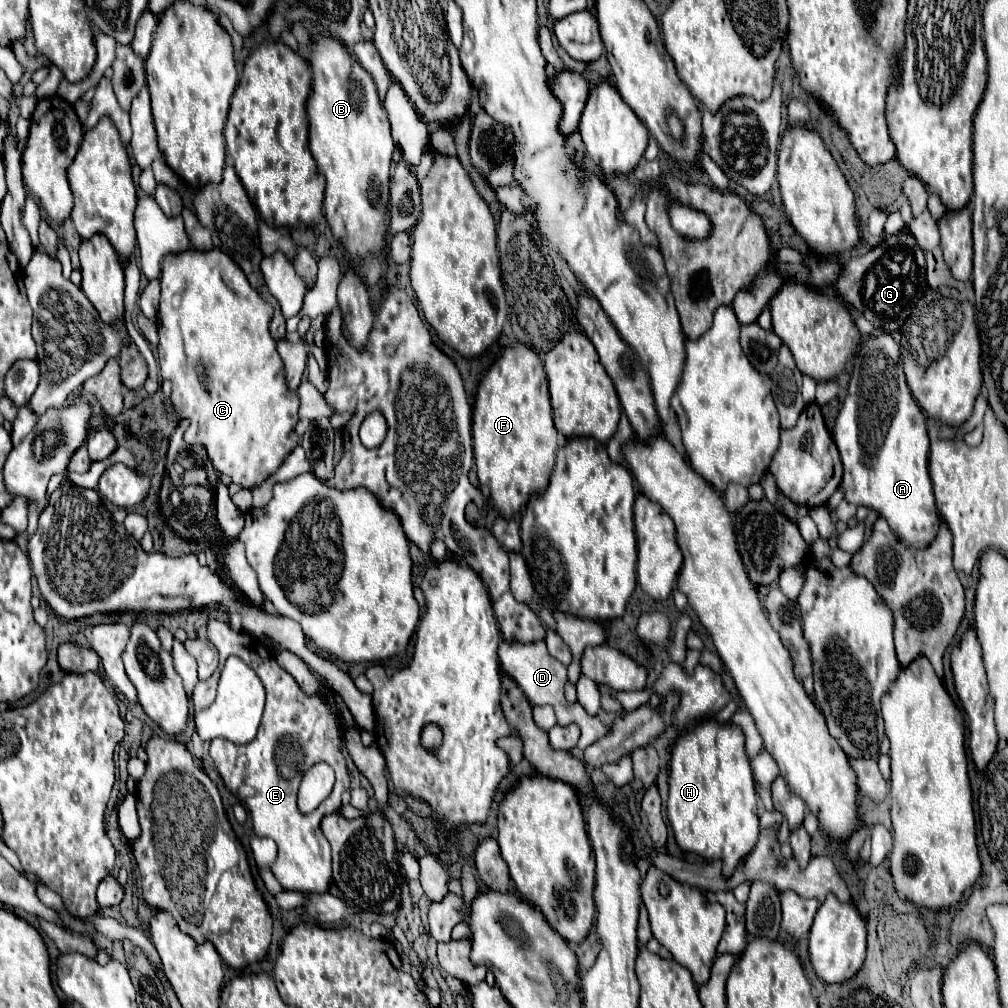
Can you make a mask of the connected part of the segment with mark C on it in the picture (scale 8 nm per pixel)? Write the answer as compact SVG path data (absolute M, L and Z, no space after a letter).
M195 250L165 256L161 262L161 306L159 306L159 372L173 384L173 406L191 426L185 442L203 444L215 470L227 474L235 484L257 486L273 474L285 456L299 444L295 426L299 422L297 394L287 390L283 362L269 336L273 308L249 286L243 270L221 250Z

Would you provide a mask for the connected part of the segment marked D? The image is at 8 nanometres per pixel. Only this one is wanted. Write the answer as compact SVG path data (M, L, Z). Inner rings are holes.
M543 640L539 642L501 642L499 644L499 660L503 670L519 684L519 688L525 692L525 696L529 698L531 704L551 704L557 712L557 720L565 720L565 724L577 724L581 728L579 739L579 748L587 748L591 742L597 742L601 736L607 734L607 726L601 724L599 720L599 732L597 732L597 716L587 714L587 710L583 706L569 706L563 698L563 688L567 684L567 668L555 660L549 652Z

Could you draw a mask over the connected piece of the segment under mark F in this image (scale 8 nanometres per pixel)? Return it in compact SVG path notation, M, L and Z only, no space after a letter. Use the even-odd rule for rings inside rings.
M517 342L503 348L501 356L495 360L495 364L491 364L477 388L473 408L473 452L477 464L477 478L487 490L495 508L505 518L511 518L515 512L519 512L527 504L531 494L541 492L549 484L549 476L553 472L557 452L557 428L553 424L547 386L549 380L545 376L539 356L531 348L525 348L525 344Z

